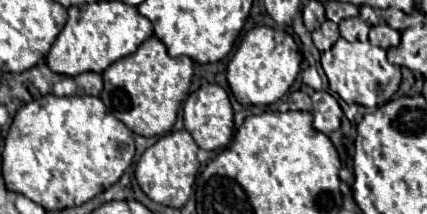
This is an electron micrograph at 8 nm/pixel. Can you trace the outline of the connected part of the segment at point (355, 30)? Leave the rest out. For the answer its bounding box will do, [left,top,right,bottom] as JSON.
[339,17,369,41]

